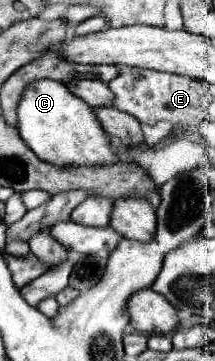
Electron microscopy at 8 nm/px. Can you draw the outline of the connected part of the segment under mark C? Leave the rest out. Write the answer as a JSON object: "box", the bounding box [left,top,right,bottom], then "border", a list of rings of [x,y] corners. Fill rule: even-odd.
{"box":[17,80,119,166],"border":[[[37,80],[25,88],[17,108],[17,130],[37,158],[49,164],[101,166],[119,162],[119,156],[113,152],[111,138],[103,132],[93,108],[71,94],[63,82]]]}

